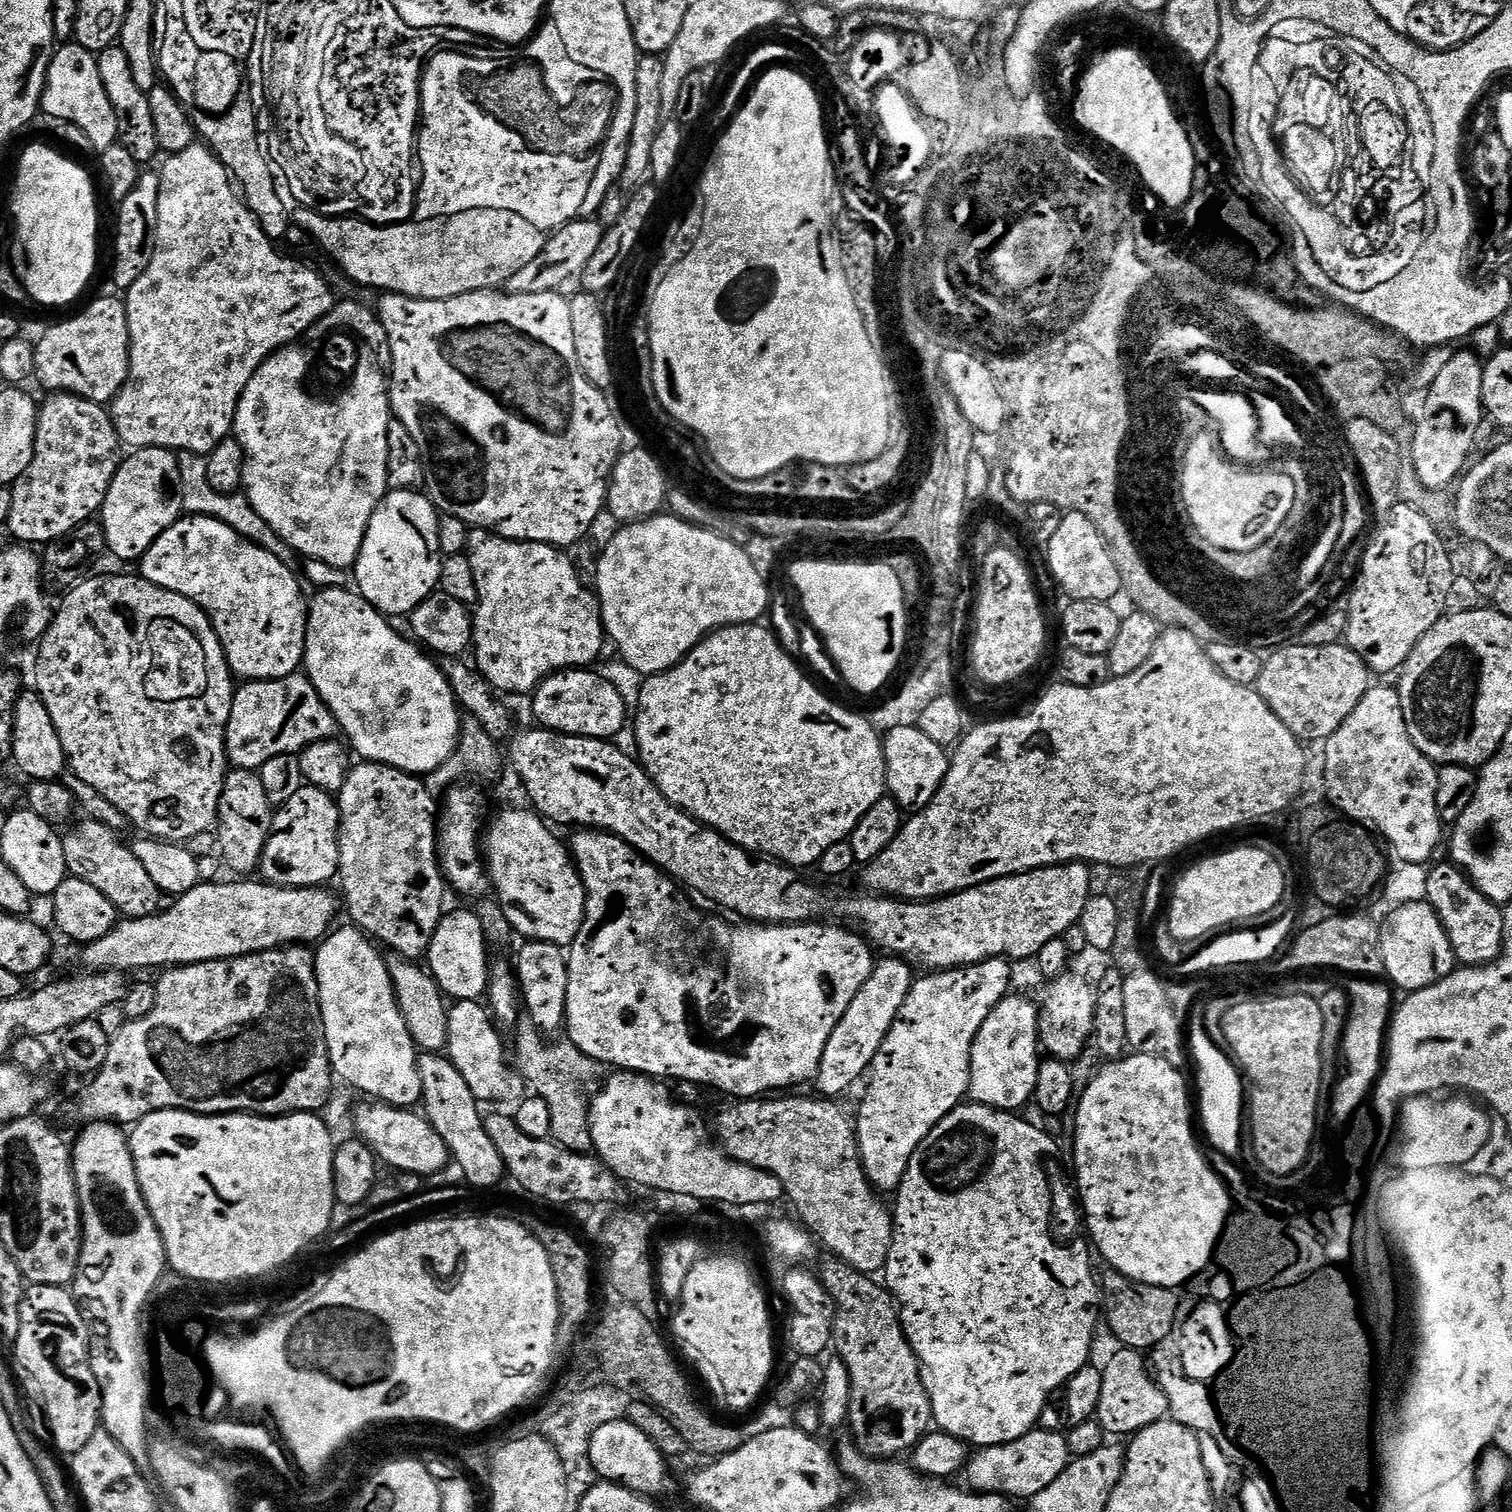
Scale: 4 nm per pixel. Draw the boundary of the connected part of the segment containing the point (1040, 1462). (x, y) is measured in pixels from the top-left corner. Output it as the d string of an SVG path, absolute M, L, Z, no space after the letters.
M1033 1430L1014 1442L973 1451L962 1473L963 1487L976 1494L1006 1496L1016 1502L1020 1499L1028 1502L1057 1481L1069 1463L1067 1435Z

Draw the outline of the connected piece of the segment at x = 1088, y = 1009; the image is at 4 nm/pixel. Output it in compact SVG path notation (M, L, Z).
M1065 974L1057 976L1047 985L1044 1001L1039 1001L1040 1043L1051 1059L1073 1062L1084 1052L1089 1043L1095 1018L1096 989L1080 976Z

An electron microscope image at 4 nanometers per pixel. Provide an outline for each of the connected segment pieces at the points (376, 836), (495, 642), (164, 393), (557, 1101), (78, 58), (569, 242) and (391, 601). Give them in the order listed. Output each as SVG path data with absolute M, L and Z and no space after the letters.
M360 762L349 771L346 782L338 794L340 806L340 871L338 873L338 885L344 891L342 896L342 908L348 911L348 916L353 925L369 937L375 938L381 945L392 948L397 956L404 956L413 962L427 957L428 947L434 938L434 930L438 930L438 922L443 918L446 905L444 905L444 888L446 892L446 881L440 870L440 857L438 855L438 800L427 793L423 779L411 772L404 772L400 768L391 768L385 764L374 764L371 762Z
M472 528L468 533L468 546L466 549L466 561L468 568L472 571L472 580L476 583L476 608L474 604L474 615L472 617L472 642L474 653L476 652L475 667L480 675L484 677L493 687L504 692L525 692L531 694L535 692L540 683L546 677L552 676L555 672L562 672L570 668L588 668L600 656L600 651L606 645L606 633L604 622L600 619L600 605L597 597L591 591L584 589L584 584L580 581L580 576L576 573L576 568L572 565L572 560L568 557L567 551L553 548L551 544L539 544L529 540L508 540L504 536L493 534L487 528Z
M197 142L186 150L171 153L167 157L164 168L159 169L160 189L158 190L158 226L156 227L156 245L150 258L150 266L126 290L126 314L128 315L128 329L130 330L130 346L128 347L128 377L121 386L115 400L111 401L110 413L116 427L120 442L129 449L138 448L167 448L177 453L201 452L207 454L223 440L229 439L232 432L234 414L238 410L238 402L242 398L242 390L246 390L246 382L254 378L258 366L266 362L272 353L280 348L289 347L300 335L311 333L318 321L331 310L334 297L328 289L328 284L312 268L299 264L296 260L287 260L276 253L277 245L268 239L260 229L256 216L244 203L241 193L234 187L233 177L224 163L211 148Z
M531 1022L517 1023L514 1035L516 1035L515 1067L519 1071L521 1080L530 1089L531 1095L542 1098L542 1102L546 1102L547 1108L550 1109L551 1139L566 1151L591 1153L593 1151L592 1135L590 1134L590 1122L588 1121L590 1096L589 1093L584 1093L584 1080L593 1079L597 1075L597 1072L592 1069L592 1063L594 1063L595 1059L582 1054L570 1042L547 1044L544 1041L547 1040L545 1033L541 1032L539 1028L534 1027Z
M68 42L53 51L44 87L42 112L43 115L73 124L96 147L97 153L101 154L118 142L120 119L106 96L106 86L102 86L97 53L88 52L81 44Z
M577 218L562 226L544 241L538 258L526 262L518 274L508 279L506 291L508 294L546 294L563 289L567 280L575 281L583 272L586 262L594 258L598 245L605 234L605 228L599 219L584 220Z
M389 491L374 510L360 547L360 553L354 565L356 584L361 596L370 602L377 612L385 617L407 617L423 600L437 591L440 583L440 566L442 557L438 546L438 509L423 491L394 492Z

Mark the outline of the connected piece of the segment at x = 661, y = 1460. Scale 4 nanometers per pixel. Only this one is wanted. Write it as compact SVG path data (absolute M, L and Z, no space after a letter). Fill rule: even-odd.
M609 1418L587 1437L586 1460L601 1481L620 1484L631 1492L639 1492L641 1496L659 1497L659 1492L668 1484L665 1455L654 1441L626 1418Z

